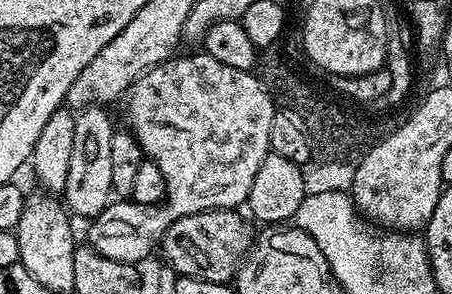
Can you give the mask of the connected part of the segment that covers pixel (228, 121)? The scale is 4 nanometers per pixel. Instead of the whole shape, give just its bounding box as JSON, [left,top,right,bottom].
[87,52,277,264]

